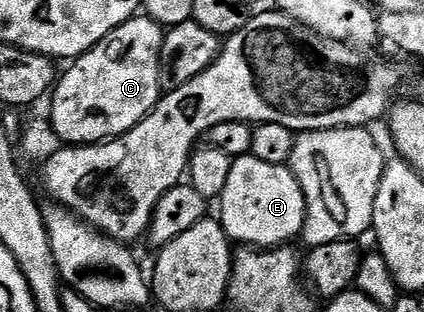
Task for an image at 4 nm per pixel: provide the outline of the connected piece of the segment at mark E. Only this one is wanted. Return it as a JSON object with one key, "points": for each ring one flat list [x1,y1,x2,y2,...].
{"points":[[251,154,234,159,218,205,218,219,231,241,257,249,274,249,295,241,306,222,303,189,293,171,287,165,267,164]]}

